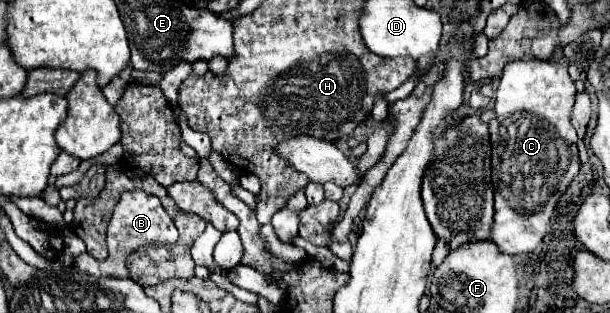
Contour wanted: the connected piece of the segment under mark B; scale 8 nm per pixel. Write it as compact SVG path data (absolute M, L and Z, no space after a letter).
M133 190L121 196L119 204L113 210L113 218L109 222L109 255L103 261L97 261L87 252L80 254L74 261L74 267L83 273L95 276L95 278L129 278L129 268L127 268L127 258L133 254L137 248L143 244L153 244L153 246L171 246L179 238L177 228L165 208L161 206L159 198L143 192L143 190Z

